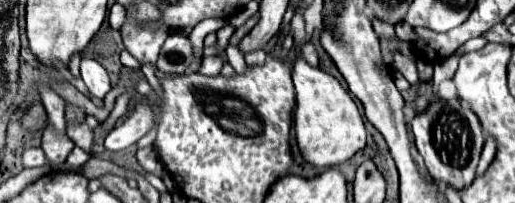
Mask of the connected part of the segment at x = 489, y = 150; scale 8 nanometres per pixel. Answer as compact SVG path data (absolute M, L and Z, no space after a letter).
M487 137L487 141L483 143L483 153L479 157L479 165L477 165L477 175L485 173L485 169L489 167L489 163L493 161L495 157L495 141L491 137Z

